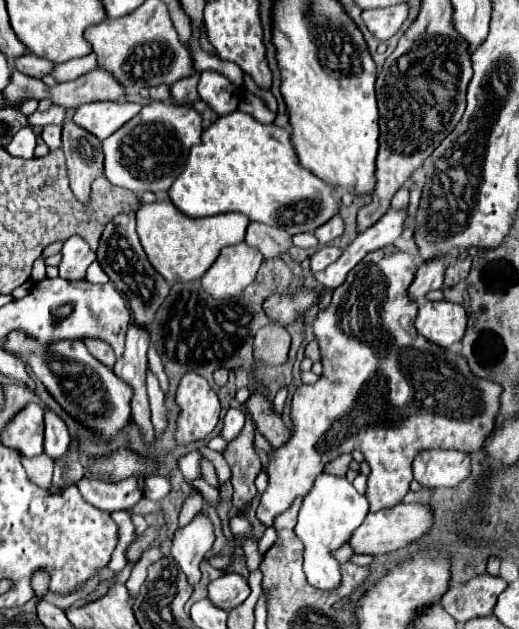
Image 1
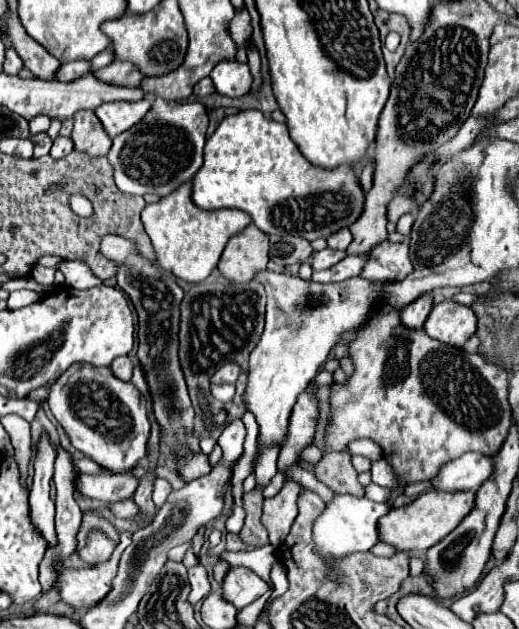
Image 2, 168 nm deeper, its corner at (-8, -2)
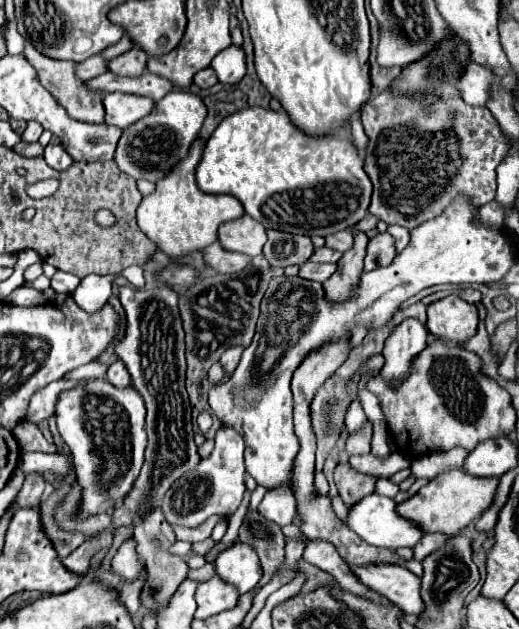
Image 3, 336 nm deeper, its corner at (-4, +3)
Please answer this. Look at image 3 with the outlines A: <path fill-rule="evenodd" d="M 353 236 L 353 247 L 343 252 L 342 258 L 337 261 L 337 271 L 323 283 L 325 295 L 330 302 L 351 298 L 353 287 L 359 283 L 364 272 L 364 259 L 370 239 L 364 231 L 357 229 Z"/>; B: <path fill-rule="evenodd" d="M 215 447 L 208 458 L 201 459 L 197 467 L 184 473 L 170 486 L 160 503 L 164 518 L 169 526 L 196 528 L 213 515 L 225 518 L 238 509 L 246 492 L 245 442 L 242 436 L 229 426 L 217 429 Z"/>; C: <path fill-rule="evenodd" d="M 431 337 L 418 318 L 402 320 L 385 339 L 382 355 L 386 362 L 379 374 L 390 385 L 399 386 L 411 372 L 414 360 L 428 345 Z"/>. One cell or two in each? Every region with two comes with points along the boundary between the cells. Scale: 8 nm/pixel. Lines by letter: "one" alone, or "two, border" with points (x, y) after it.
A: one
B: one
C: one

